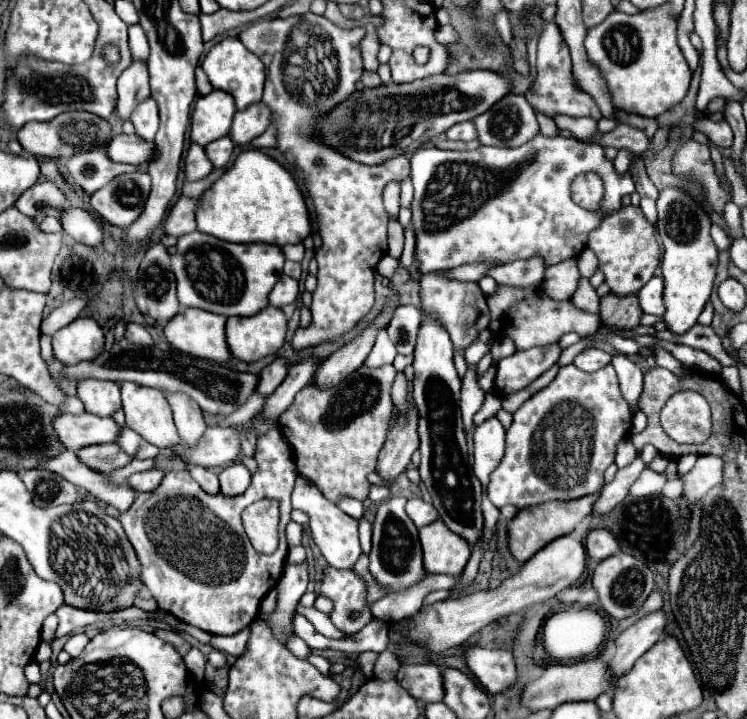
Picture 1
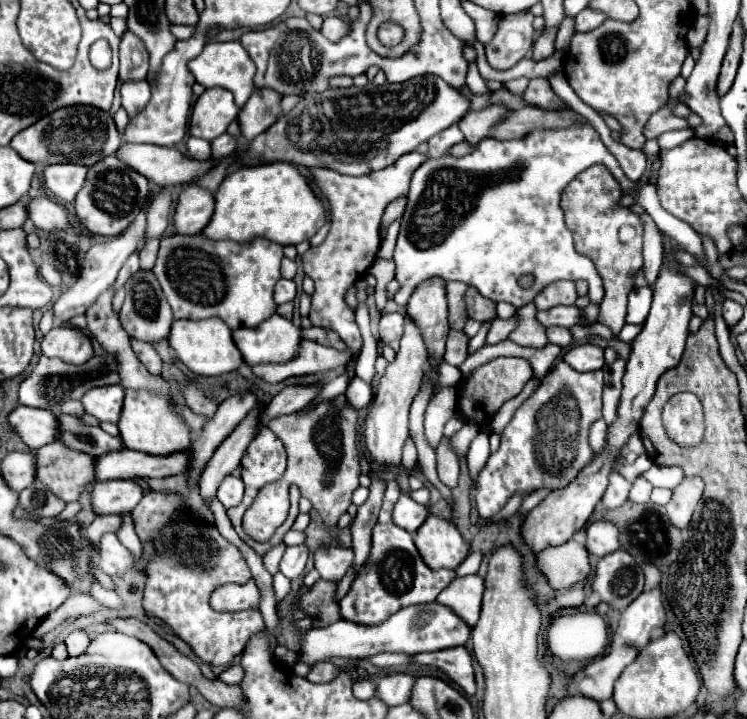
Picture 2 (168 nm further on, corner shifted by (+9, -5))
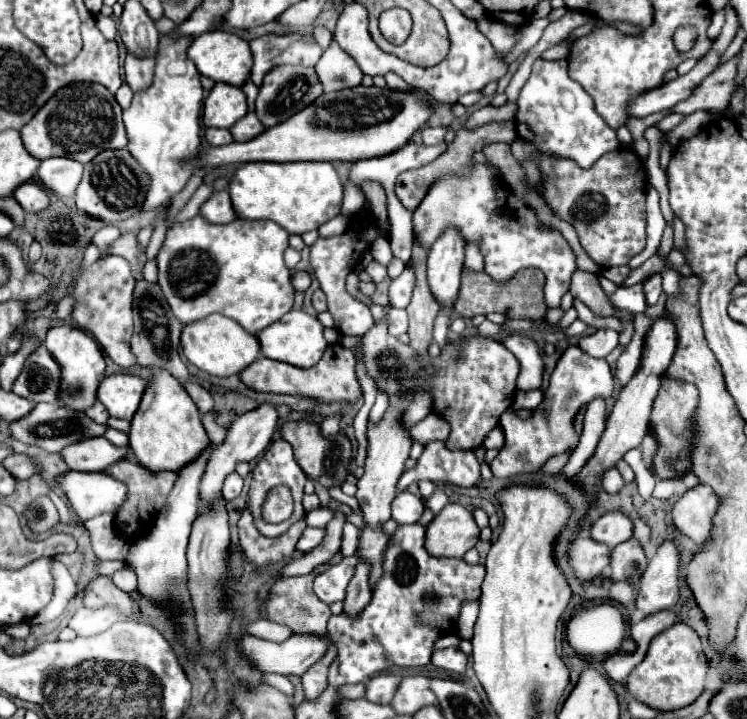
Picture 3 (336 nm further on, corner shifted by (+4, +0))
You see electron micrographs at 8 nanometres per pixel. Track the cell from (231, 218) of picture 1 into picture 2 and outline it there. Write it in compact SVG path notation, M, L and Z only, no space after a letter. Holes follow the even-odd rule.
M272 162L272 164L258 164L258 166L244 166L230 176L224 178L216 198L216 210L210 220L210 224L204 228L202 234L206 234L212 240L236 240L236 242L250 242L256 236L268 238L272 242L278 242L282 246L286 244L300 244L304 240L310 240L320 226L326 222L326 208L322 198L318 198L308 184L308 178L292 164L286 162Z

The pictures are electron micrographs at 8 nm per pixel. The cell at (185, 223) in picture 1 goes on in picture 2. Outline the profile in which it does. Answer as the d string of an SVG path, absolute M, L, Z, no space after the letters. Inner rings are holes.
M192 184L178 198L178 206L174 214L176 232L200 234L210 222L212 214L214 214L214 196L210 198L208 190L200 188L198 184Z

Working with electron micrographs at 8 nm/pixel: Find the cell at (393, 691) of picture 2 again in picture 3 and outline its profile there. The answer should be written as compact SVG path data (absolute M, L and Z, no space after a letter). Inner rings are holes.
M381 673L375 675L367 681L367 699L373 703L391 703L395 697L395 691L399 689L401 683L401 675L393 675L393 673Z

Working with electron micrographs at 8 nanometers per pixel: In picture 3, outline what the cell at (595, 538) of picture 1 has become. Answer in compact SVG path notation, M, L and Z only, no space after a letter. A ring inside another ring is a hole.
M609 511L609 513L601 515L597 521L593 521L589 535L591 535L591 539L605 543L609 549L613 549L619 543L631 539L631 535L633 535L631 517L625 513L619 513L619 511Z

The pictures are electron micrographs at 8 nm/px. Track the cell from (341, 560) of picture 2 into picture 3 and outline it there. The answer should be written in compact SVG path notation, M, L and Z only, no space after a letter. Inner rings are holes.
M345 557L339 565L329 567L325 573L315 577L315 593L319 599L323 599L325 603L333 603L333 601L343 601L345 599L345 589L347 583L351 579L351 575L355 573L355 557Z

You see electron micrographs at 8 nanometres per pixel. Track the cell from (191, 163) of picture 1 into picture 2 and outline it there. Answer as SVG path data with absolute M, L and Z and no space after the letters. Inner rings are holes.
M192 136L188 140L188 156L196 160L210 160L210 142Z

